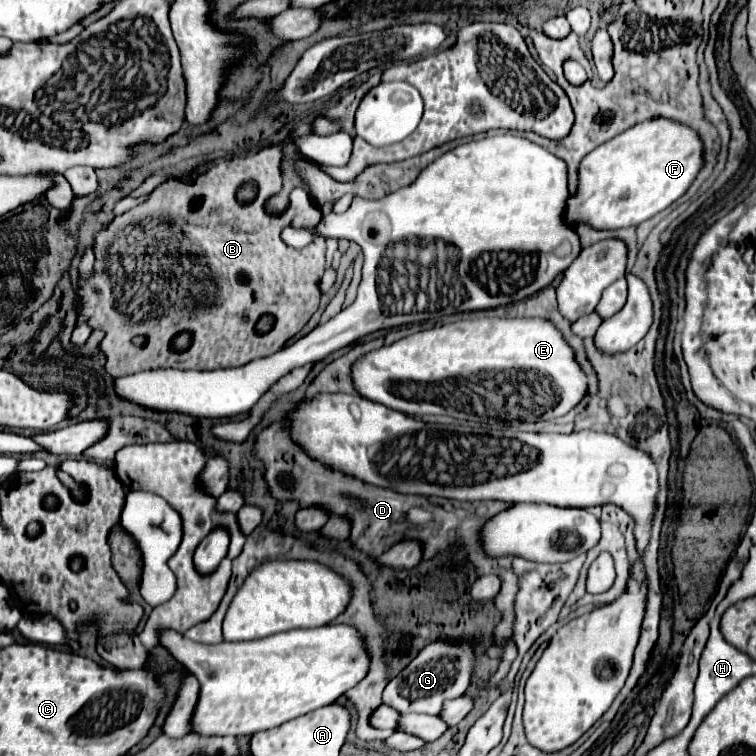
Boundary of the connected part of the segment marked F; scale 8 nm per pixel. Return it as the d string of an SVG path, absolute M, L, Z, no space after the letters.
M650 118L626 132L618 134L616 138L604 142L594 152L590 152L580 164L580 192L570 196L568 200L568 220L588 222L600 230L616 230L626 226L638 226L644 220L652 218L654 214L666 210L672 202L686 194L686 190L696 180L698 172L704 166L704 142L698 132L694 132L686 124L678 124L676 120L664 118Z

